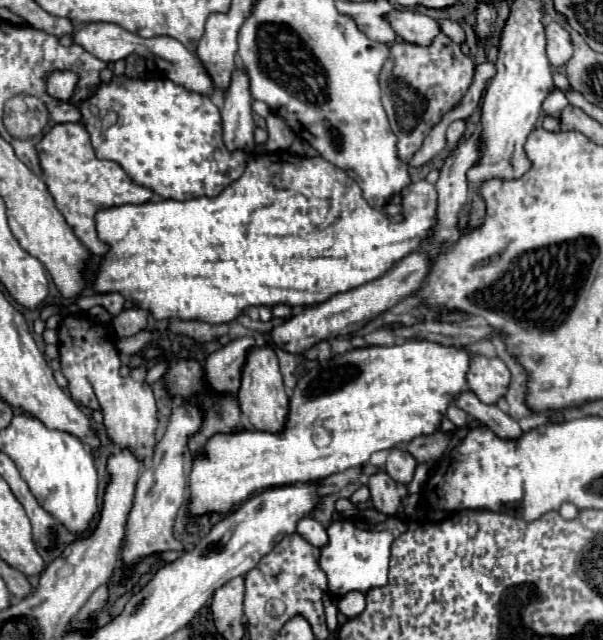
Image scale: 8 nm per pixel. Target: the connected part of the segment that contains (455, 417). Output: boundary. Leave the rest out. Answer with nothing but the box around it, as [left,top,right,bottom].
[445,405,467,427]

